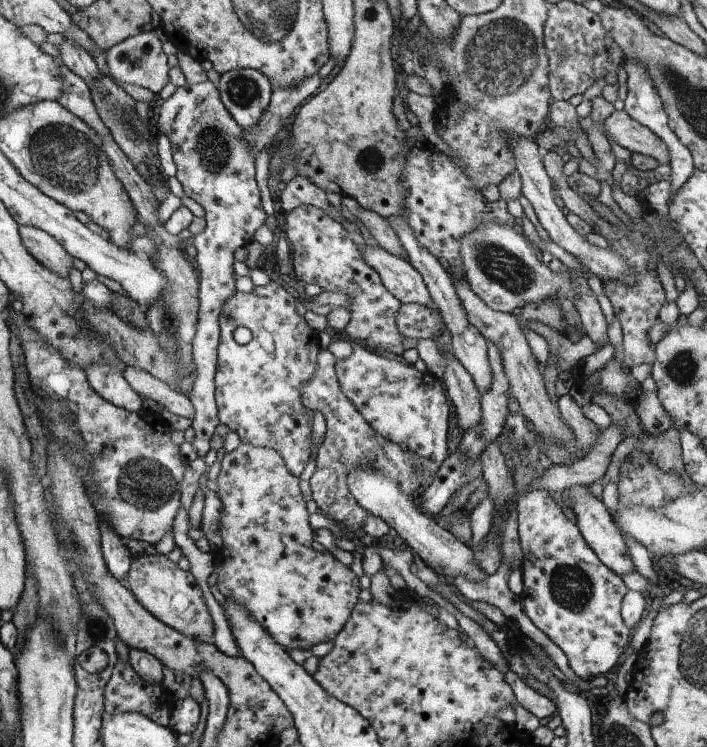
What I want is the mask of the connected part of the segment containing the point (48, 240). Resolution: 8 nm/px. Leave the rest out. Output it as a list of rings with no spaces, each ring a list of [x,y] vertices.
[[[28,225],[20,226],[20,234],[28,252],[37,261],[47,265],[52,272],[56,271],[61,277],[68,277],[72,265],[72,256],[50,234]]]

